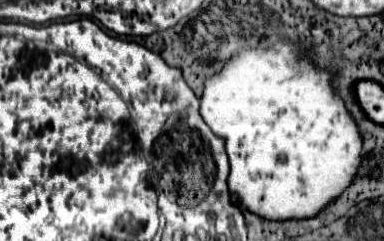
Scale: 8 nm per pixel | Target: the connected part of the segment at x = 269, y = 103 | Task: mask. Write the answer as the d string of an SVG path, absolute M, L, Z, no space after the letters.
M258 41L257 46L245 47L229 59L229 65L205 81L201 117L215 135L225 139L231 163L229 189L237 193L243 209L265 219L313 217L355 177L361 161L361 137L343 101L333 93L333 76L329 72L313 68L311 61L299 53L298 45L280 41L269 48L265 41Z

